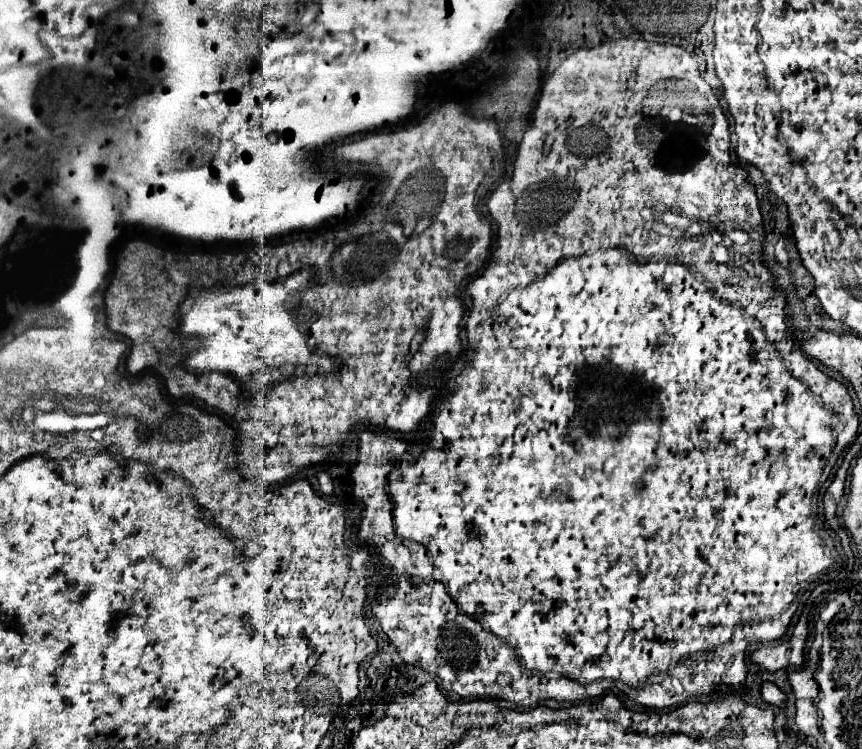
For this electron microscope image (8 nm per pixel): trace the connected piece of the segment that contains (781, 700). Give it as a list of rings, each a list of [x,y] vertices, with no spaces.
[[[764,682],[762,684],[762,700],[766,704],[774,704],[774,706],[784,706],[786,704],[786,694],[772,682]]]

